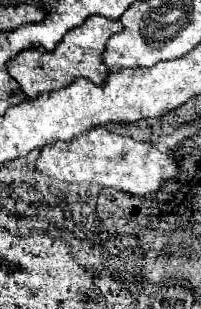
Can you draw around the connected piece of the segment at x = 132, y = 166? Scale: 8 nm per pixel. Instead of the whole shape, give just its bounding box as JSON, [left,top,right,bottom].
[38,126,180,196]

